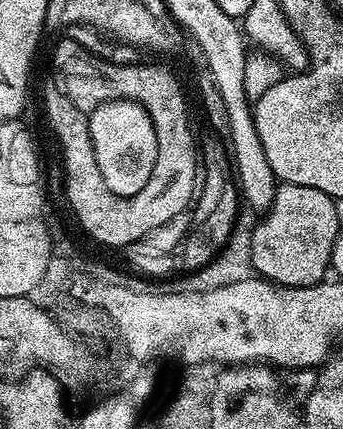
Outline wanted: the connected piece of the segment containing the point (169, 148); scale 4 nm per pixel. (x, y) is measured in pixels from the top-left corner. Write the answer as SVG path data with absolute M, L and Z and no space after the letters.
M61 39L61 42L53 49L51 81L59 91L63 91L63 95L67 95L67 99L71 99L71 103L75 103L75 107L79 107L79 111L87 114L92 113L94 109L108 101L134 101L149 112L149 118L155 127L157 136L157 158L152 163L159 198L157 224L165 227L168 221L176 222L182 216L177 211L177 201L181 201L181 193L185 193L185 181L181 181L181 169L177 169L177 165L199 165L199 141L196 136L193 138L193 129L189 126L189 109L185 103L185 93L181 90L176 75L161 65L145 65L145 63L116 65L114 62L97 57L73 40Z

